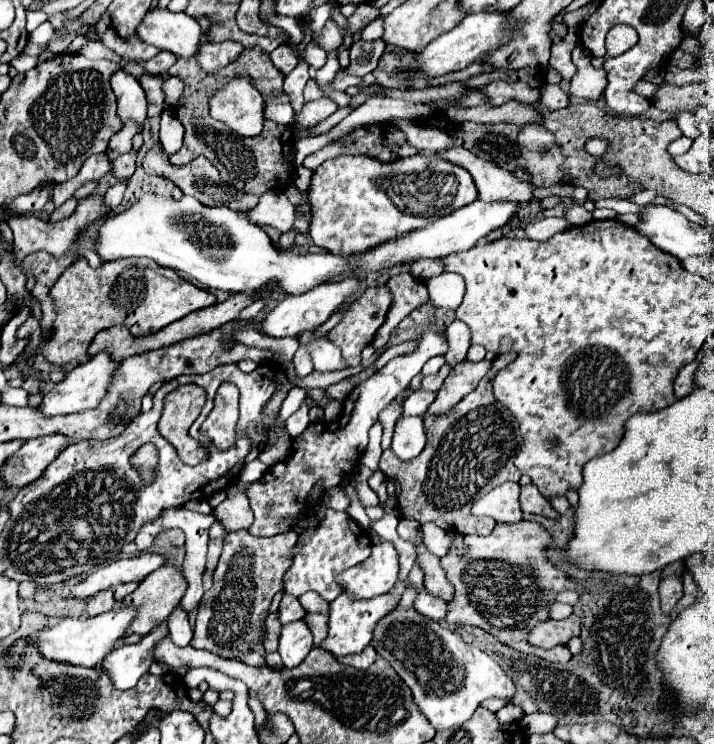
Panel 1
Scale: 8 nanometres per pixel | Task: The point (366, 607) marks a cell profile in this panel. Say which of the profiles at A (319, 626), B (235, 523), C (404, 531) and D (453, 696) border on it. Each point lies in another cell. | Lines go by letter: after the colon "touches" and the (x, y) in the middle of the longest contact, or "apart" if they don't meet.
A: touches (326, 630)
B: apart
C: apart
D: touches (376, 623)

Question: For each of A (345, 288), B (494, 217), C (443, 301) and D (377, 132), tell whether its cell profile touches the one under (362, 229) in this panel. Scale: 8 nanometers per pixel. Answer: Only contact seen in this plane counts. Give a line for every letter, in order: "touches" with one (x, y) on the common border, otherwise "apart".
A: apart
B: touches (403, 232)
C: apart
D: touches (364, 154)

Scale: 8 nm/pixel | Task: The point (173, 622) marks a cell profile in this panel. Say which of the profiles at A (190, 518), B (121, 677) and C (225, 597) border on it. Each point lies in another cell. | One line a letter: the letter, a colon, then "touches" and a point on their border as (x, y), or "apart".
A: touches (184, 607)
B: touches (166, 628)
C: touches (192, 637)

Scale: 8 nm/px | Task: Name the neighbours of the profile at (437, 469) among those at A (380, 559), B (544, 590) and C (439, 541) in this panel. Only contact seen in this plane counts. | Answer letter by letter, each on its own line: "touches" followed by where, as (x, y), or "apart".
A: apart
B: touches (481, 535)
C: touches (440, 527)

